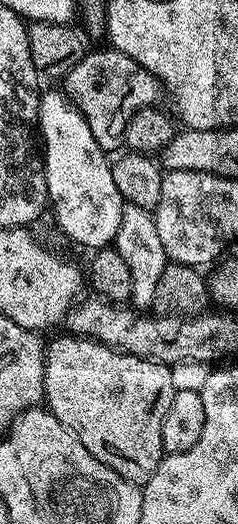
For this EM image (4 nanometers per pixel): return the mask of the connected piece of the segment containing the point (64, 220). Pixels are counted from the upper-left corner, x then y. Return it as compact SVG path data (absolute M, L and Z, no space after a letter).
M44 90L39 96L39 125L43 172L47 186L47 202L50 214L55 214L55 223L75 243L83 247L98 249L114 244L117 229L121 227L121 213L125 206L117 185L113 185L111 163L99 150L97 141L91 137L91 130L81 112L69 109L69 100L62 90Z

